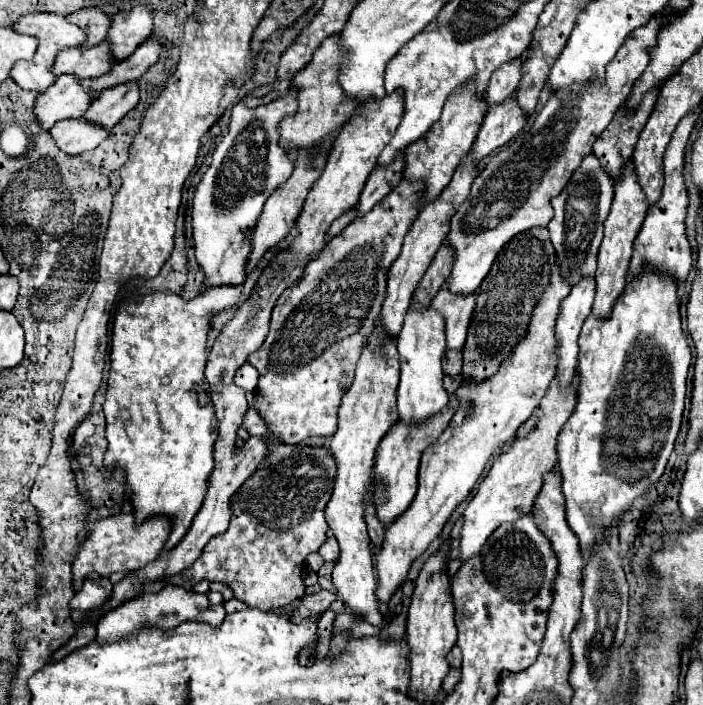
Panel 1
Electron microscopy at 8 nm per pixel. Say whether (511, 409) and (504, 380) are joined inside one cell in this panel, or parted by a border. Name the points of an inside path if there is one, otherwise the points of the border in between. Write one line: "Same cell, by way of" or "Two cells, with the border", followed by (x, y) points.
Same cell, by way of (511, 392)

